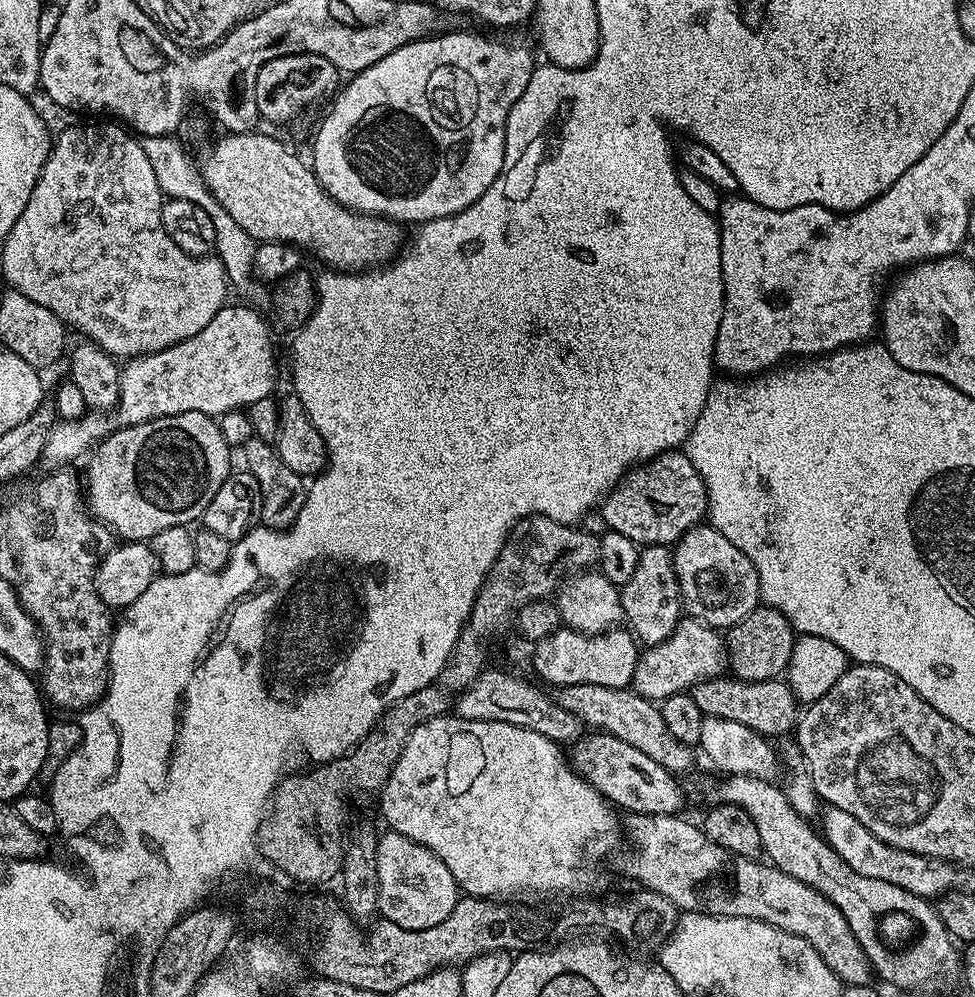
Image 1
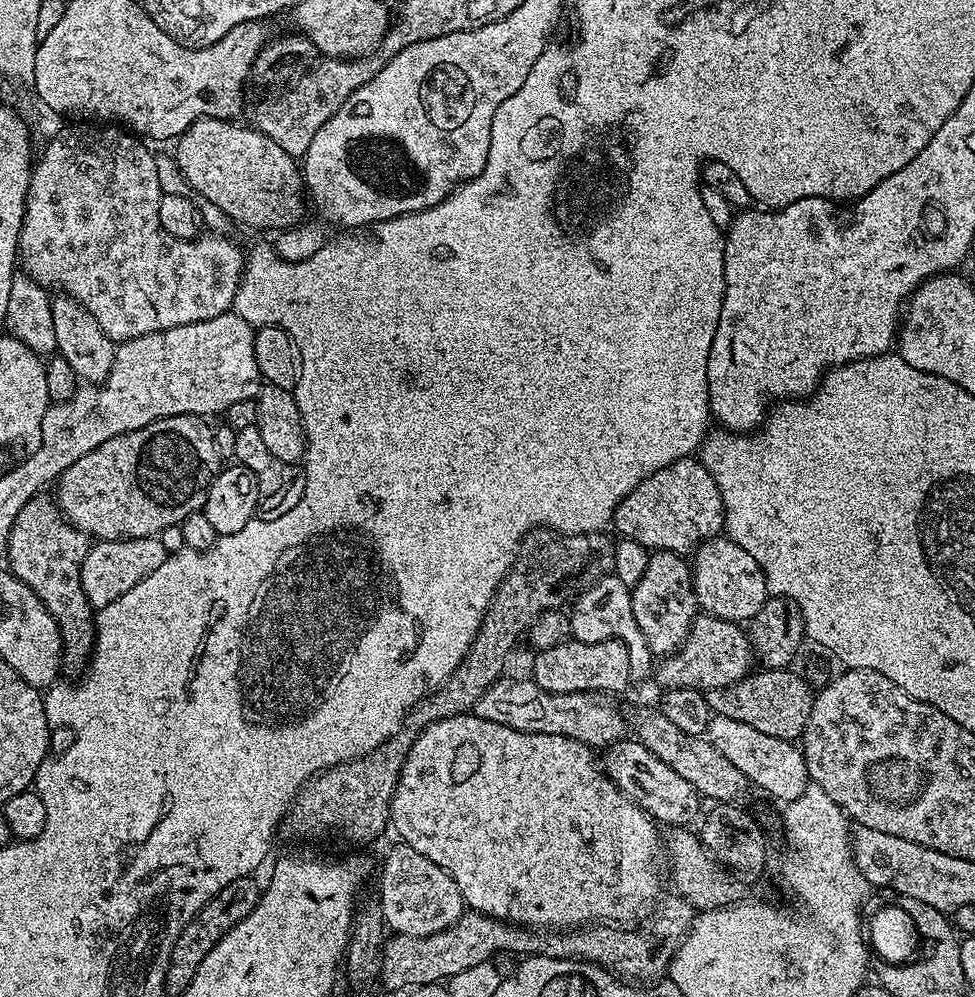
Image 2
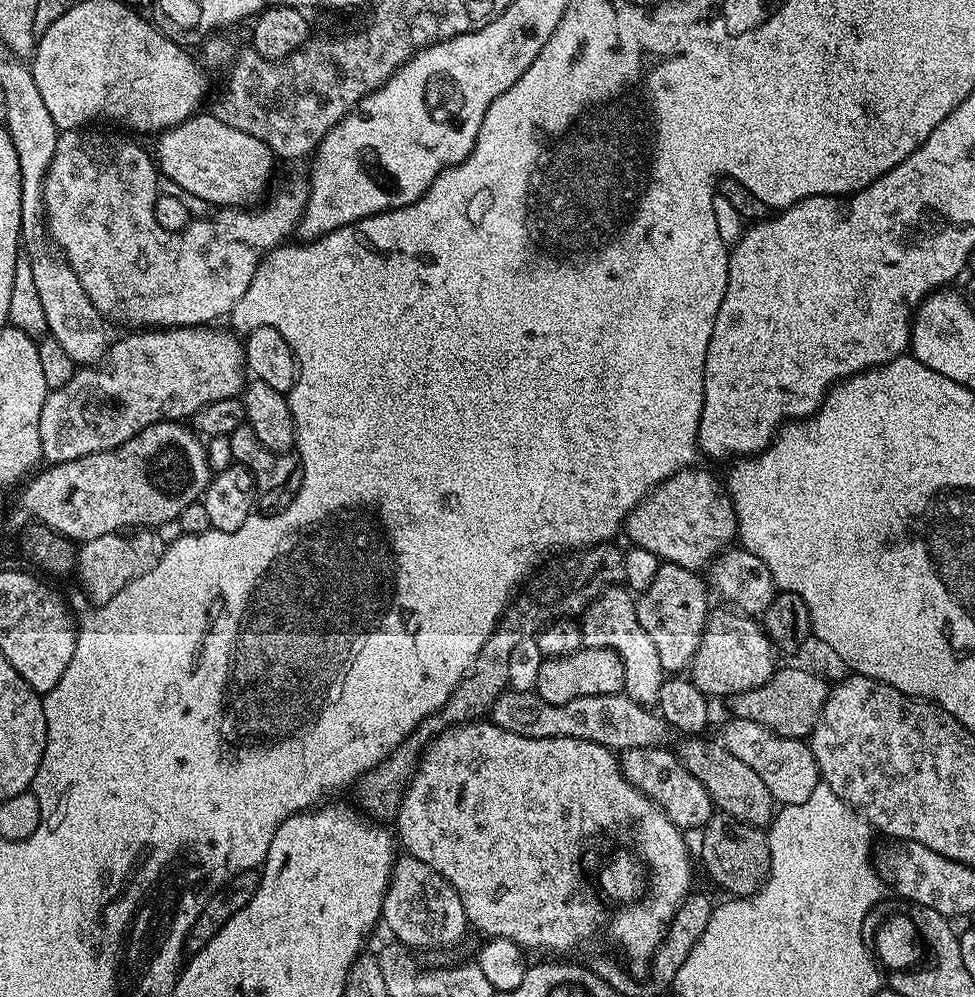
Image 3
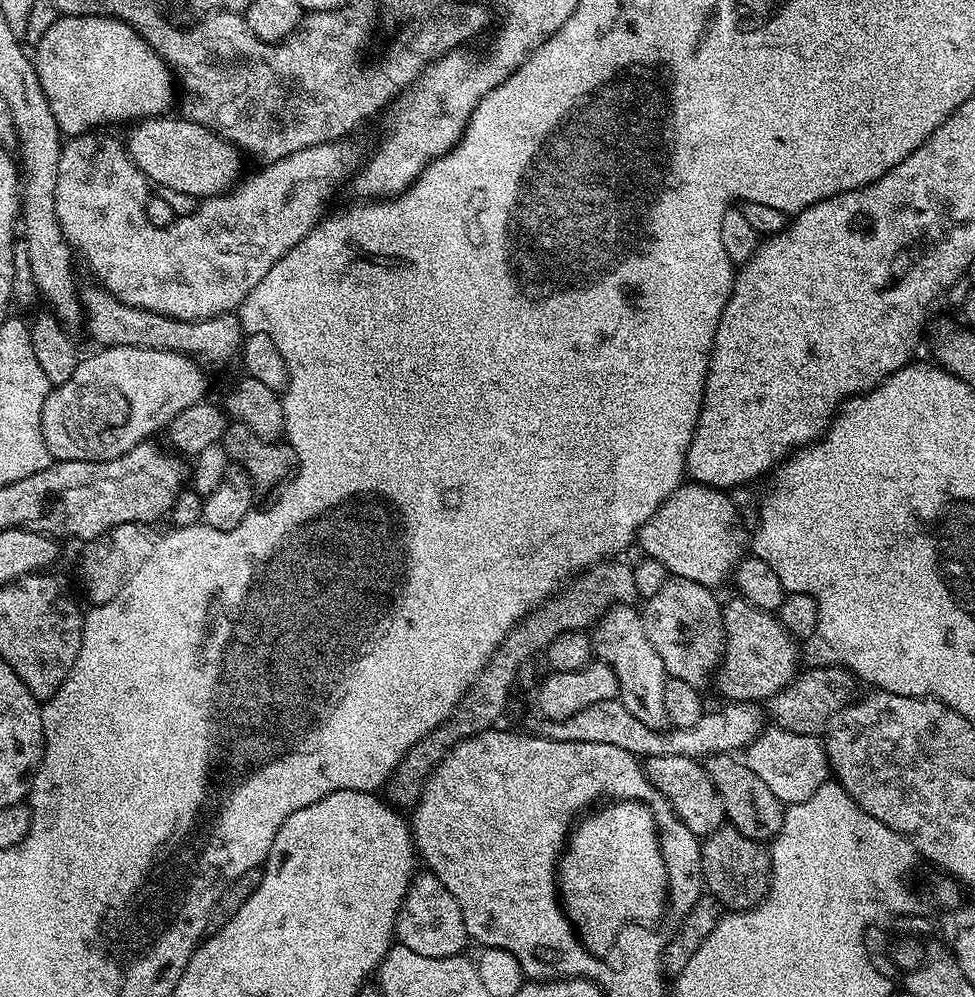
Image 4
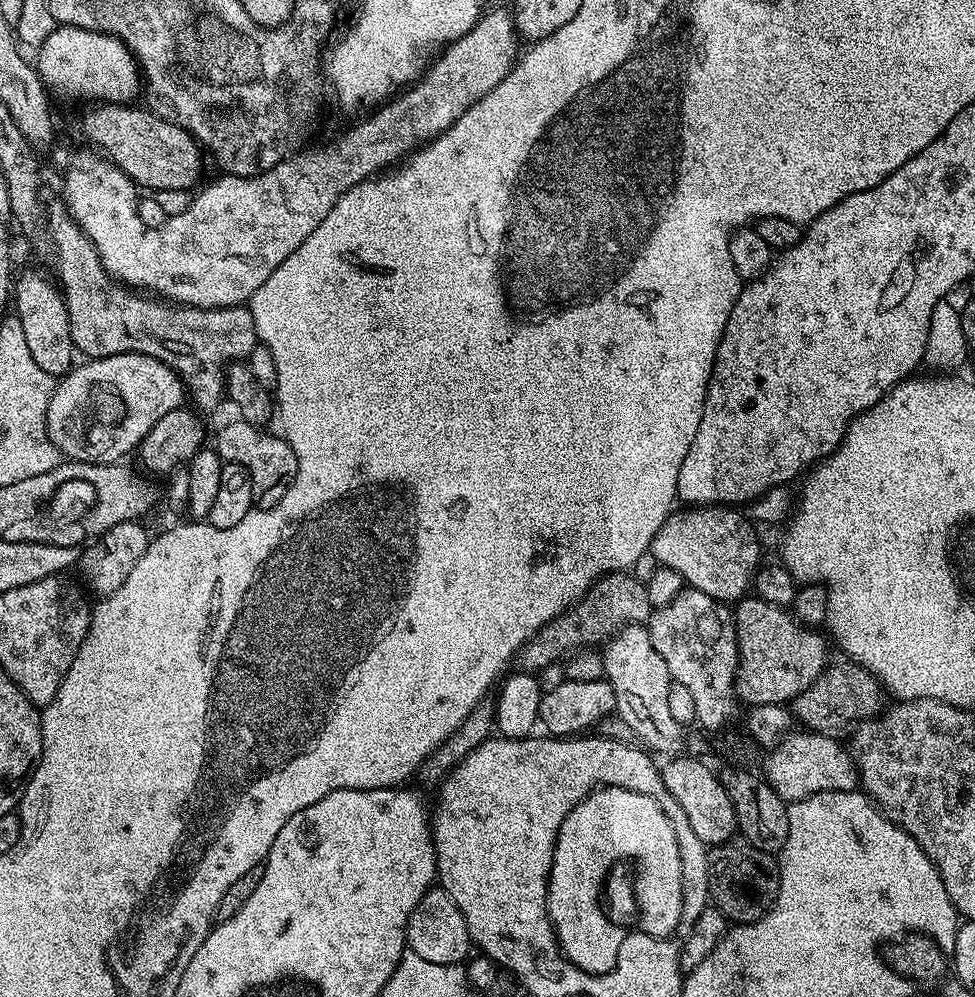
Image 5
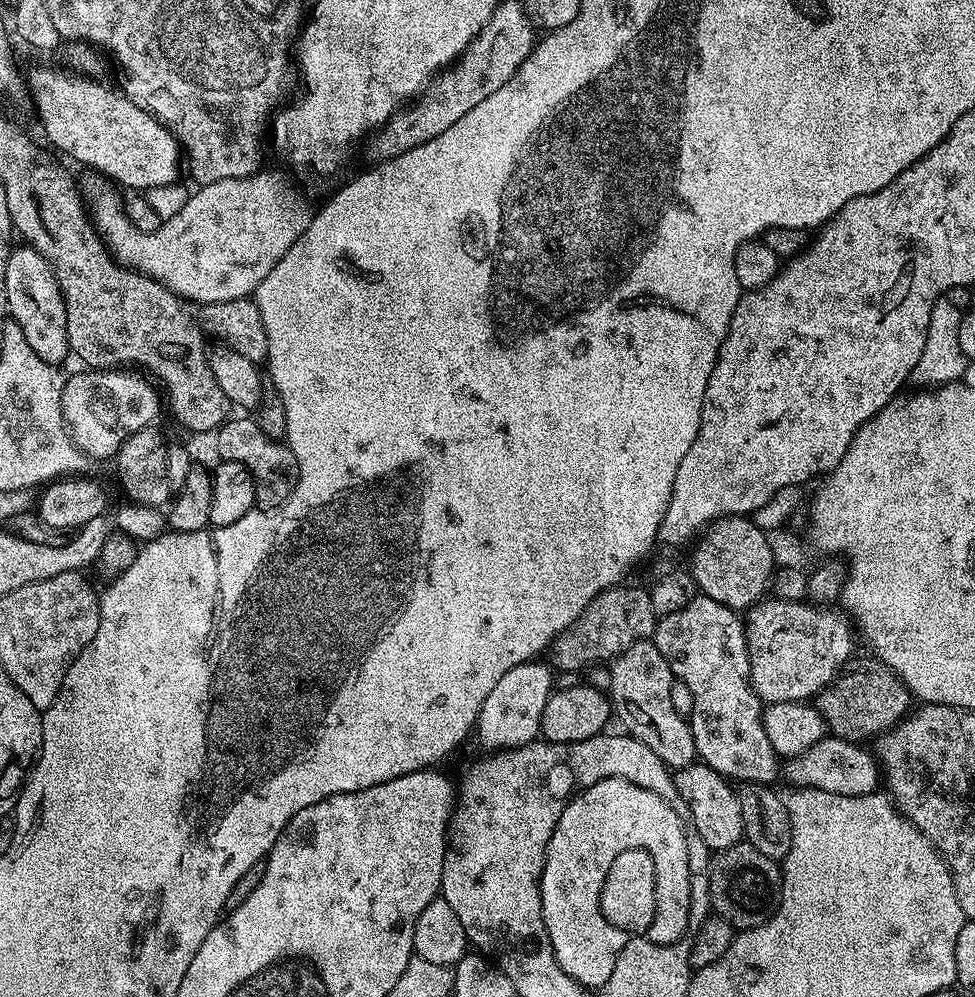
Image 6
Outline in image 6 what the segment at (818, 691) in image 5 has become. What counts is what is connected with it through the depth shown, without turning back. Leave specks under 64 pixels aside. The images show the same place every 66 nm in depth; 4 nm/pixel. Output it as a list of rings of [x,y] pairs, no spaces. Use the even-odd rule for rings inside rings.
[[[879,660],[869,661],[869,664],[858,665],[853,672],[845,671],[815,697],[814,707],[820,711],[825,725],[842,740],[866,742],[864,740],[879,738],[892,731],[913,707],[914,697],[906,685]]]

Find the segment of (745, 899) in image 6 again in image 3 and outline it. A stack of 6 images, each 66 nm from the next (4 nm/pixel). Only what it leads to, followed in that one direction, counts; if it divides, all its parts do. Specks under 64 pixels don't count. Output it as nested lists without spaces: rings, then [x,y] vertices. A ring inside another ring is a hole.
[[[716,814],[713,815],[712,819],[704,825],[702,829],[702,835],[704,835],[704,837],[702,837],[700,840],[700,856],[698,852],[699,863],[701,860],[701,862],[704,863],[705,870],[708,871],[709,878],[712,879],[713,882],[716,883],[722,891],[728,892],[724,894],[727,894],[729,897],[732,898],[739,898],[741,896],[752,896],[768,880],[768,871],[770,870],[770,846],[768,845],[767,835],[765,835],[765,833],[761,831],[761,829],[750,826],[749,824],[743,824],[742,822],[738,822],[733,816]]]

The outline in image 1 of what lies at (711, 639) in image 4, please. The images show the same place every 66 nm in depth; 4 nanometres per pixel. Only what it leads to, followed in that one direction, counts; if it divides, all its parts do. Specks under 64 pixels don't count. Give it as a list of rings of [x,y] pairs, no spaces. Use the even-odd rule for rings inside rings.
[[[666,544],[643,545],[638,566],[630,582],[626,582],[620,588],[620,601],[624,611],[623,623],[644,646],[651,646],[670,638],[674,626],[684,612],[684,599],[680,596],[680,583],[672,554],[673,549]]]

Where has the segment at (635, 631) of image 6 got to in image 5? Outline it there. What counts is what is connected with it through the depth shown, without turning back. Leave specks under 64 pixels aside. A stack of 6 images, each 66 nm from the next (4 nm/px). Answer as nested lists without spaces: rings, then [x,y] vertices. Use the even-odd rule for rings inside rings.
[[[627,571],[610,572],[606,576],[600,577],[586,593],[586,598],[581,598],[560,616],[556,616],[548,624],[542,626],[535,636],[531,636],[520,648],[514,657],[514,664],[517,669],[523,670],[529,674],[539,673],[539,668],[548,668],[552,663],[559,661],[570,652],[575,652],[578,648],[590,648],[600,646],[609,638],[616,635],[621,628],[628,624],[647,625],[648,619],[652,617],[653,606],[650,598],[646,598],[644,589],[645,581],[643,579],[635,580],[634,577],[628,576]]]

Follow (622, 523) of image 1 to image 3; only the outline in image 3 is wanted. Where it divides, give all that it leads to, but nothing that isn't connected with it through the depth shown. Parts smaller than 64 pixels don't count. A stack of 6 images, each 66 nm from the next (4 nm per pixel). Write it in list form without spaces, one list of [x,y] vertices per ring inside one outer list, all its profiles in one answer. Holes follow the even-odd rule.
[[[696,467],[683,468],[660,483],[622,525],[635,547],[650,550],[661,562],[677,564],[691,572],[707,569],[737,539],[736,511],[725,481]]]

